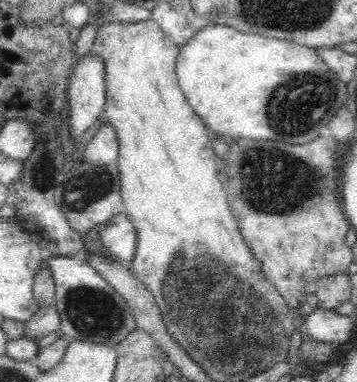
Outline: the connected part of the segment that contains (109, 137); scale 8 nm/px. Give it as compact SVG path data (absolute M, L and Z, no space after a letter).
M102 120L98 125L96 135L84 147L84 157L93 165L115 162L119 157L119 134L108 120Z

